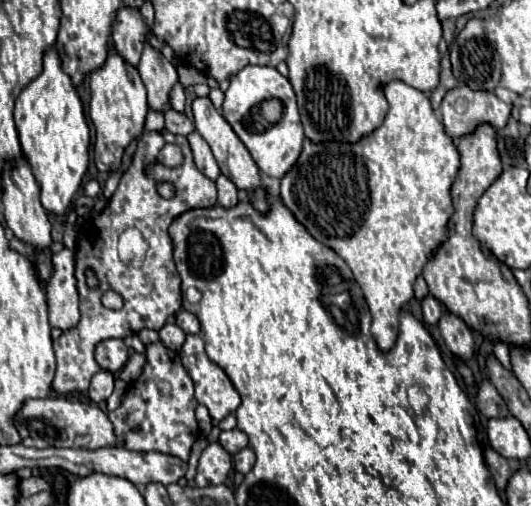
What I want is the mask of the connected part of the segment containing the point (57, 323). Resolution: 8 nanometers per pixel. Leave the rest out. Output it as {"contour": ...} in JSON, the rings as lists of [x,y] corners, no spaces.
{"contour":[[[61,249],[51,257],[51,277],[45,281],[49,325],[55,329],[71,329],[79,323],[79,293],[73,275],[75,257],[71,249]]]}

